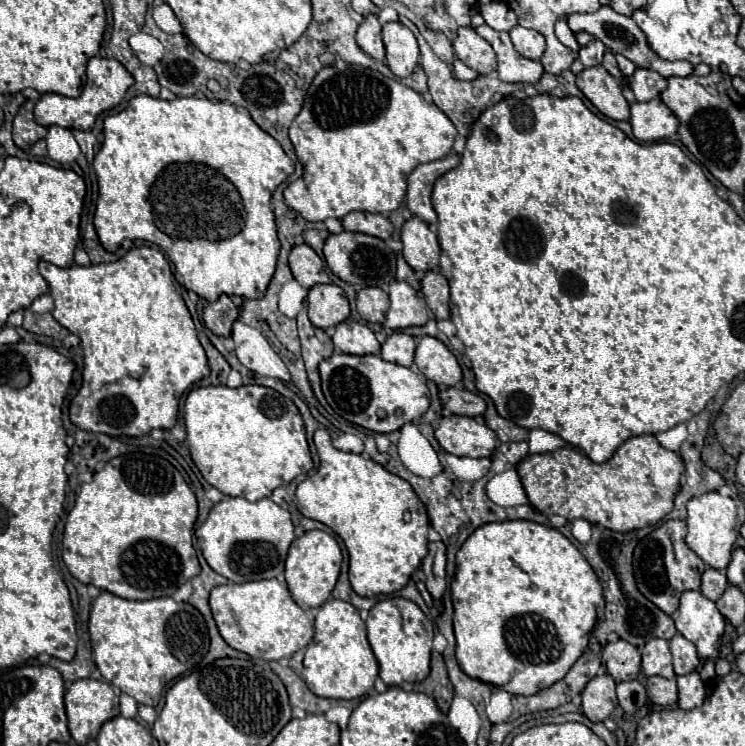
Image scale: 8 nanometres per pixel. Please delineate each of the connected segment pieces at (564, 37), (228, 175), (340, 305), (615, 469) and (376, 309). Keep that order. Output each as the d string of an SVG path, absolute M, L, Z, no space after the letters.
M559 19L559 21L557 21L557 25L555 25L555 33L557 33L559 41L561 41L563 45L567 45L569 49L573 49L573 51L583 49L583 45L577 41L575 33L567 27L567 21L565 21L565 19Z
M139 95L129 101L129 105L115 113L105 117L105 129L103 129L103 145L99 153L93 160L93 168L99 183L99 199L97 199L97 209L95 209L95 231L99 235L101 245L107 251L117 251L123 239L143 239L149 243L159 245L173 261L175 265L175 279L179 285L183 285L189 291L195 291L199 297L207 301L217 301L223 293L255 299L263 297L267 291L267 285L271 283L271 277L275 273L275 263L280 251L280 241L277 237L277 227L275 227L275 215L271 211L271 195L273 191L293 173L295 165L293 161L285 155L281 145L263 129L257 127L257 123L249 117L249 113L243 107L215 101L215 99L199 99L199 97L177 97L173 101L163 101L155 99L149 95Z
M333 283L315 285L309 289L307 309L311 323L319 329L339 325L349 317L349 303L345 291Z
M641 435L627 439L615 455L605 463L593 463L583 451L573 447L557 449L555 453L527 455L517 463L517 473L521 477L523 489L529 503L543 515L561 515L569 521L587 519L593 525L603 525L611 531L635 531L647 525L659 523L673 509L673 497L679 489L679 475L683 473L683 461L677 453L663 449L655 435Z
M363 287L357 291L357 311L369 323L383 323L389 309L389 295L379 287Z

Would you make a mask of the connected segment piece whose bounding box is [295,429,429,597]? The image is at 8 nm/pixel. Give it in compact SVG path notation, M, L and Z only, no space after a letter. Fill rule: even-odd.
M325 429L313 436L321 465L315 475L297 485L297 509L331 527L349 551L349 581L357 595L391 595L407 585L413 571L427 555L429 517L407 481L389 473L379 463L333 447Z

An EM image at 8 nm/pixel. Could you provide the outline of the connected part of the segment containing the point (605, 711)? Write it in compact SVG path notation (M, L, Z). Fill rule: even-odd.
M599 675L599 677L593 677L583 693L583 713L589 721L593 723L601 723L605 721L613 709L617 707L617 695L615 695L615 681L611 675Z

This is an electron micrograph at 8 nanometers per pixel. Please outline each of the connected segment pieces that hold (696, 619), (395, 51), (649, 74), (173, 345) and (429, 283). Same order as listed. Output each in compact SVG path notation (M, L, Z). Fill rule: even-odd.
M685 591L675 615L677 631L697 645L699 657L717 661L719 639L725 631L725 617L717 605L701 595L701 591Z
M385 23L383 25L383 43L385 43L385 59L387 59L387 65L389 69L397 75L397 77L407 77L413 73L415 65L419 63L419 45L417 45L417 39L415 35L403 25L403 23Z
M637 69L631 83L631 91L635 93L635 99L643 103L659 97L665 87L667 87L667 79L651 69Z
M145 245L131 249L113 263L89 267L71 265L67 269L41 261L39 273L49 283L55 301L53 317L65 329L75 333L83 347L83 385L71 401L71 421L83 431L105 433L111 437L141 437L153 429L171 429L177 421L181 395L199 379L209 377L209 365L197 339L191 313L173 287L173 273L163 251Z
M425 271L421 279L421 291L435 319L449 317L449 283L439 271Z

